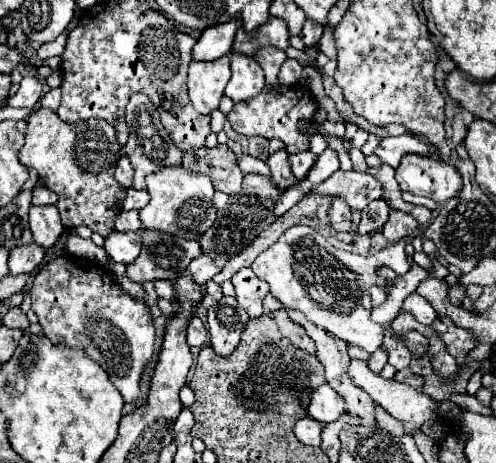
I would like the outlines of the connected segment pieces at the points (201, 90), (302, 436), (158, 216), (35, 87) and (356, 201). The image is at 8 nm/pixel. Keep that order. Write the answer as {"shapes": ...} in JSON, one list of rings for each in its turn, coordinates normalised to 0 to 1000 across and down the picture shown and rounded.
{"shapes":[[[[448,121],[427,134],[383,134],[379,203],[403,246],[423,246],[440,233],[452,186],[464,168],[464,125]]],[[[613,898],[609,907],[601,907],[593,916],[593,937],[609,959],[625,959],[625,963],[645,963],[645,933],[649,933],[649,916],[641,916],[633,903]]],[[[335,359],[331,367],[294,380],[294,410],[302,419],[302,436],[282,449],[290,492],[399,518],[403,505],[411,505],[411,497],[419,497],[435,475],[435,445],[427,436],[431,406],[423,384],[411,376],[371,367],[367,359]]],[[[52,164],[40,177],[36,199],[16,212],[16,229],[24,229],[24,233],[69,233],[73,220],[81,216],[81,203],[85,203],[81,173],[69,164]]],[[[681,367],[657,393],[641,397],[629,415],[694,428],[710,454],[734,454],[750,432],[770,423],[770,397],[746,376]]]]}

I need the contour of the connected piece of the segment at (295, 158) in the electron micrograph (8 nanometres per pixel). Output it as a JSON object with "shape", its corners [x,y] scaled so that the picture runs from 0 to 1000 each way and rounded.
{"shape":[[[601,328],[601,333],[585,333],[585,354],[589,354],[589,371],[601,389],[613,389],[621,367],[633,359],[637,337],[629,328]]]}

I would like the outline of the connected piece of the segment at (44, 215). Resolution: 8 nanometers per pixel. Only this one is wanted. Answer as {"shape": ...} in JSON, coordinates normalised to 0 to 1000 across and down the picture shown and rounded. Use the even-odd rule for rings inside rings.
{"shape":[[[60,445],[60,501],[85,536],[105,536],[125,510],[125,479],[113,445]]]}

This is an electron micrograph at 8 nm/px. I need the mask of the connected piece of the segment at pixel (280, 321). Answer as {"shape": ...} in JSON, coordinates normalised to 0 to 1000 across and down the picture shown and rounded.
{"shape":[[[560,670],[560,674],[552,674],[548,687],[556,691],[565,717],[569,717],[569,721],[573,721],[597,752],[617,756],[621,765],[633,765],[633,760],[637,760],[637,747],[633,747],[629,730],[621,730],[621,721],[613,717],[613,708],[605,708],[605,704],[593,700],[589,691],[581,691],[577,670]]]}

